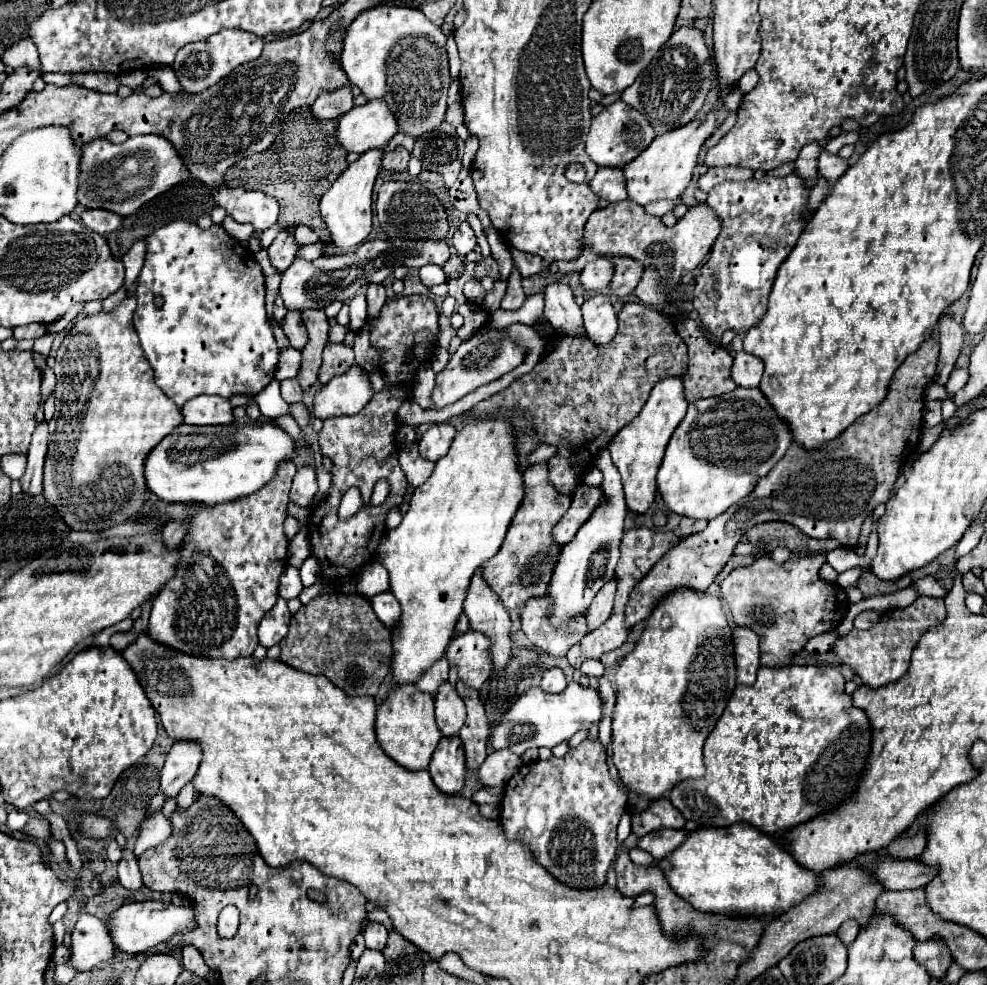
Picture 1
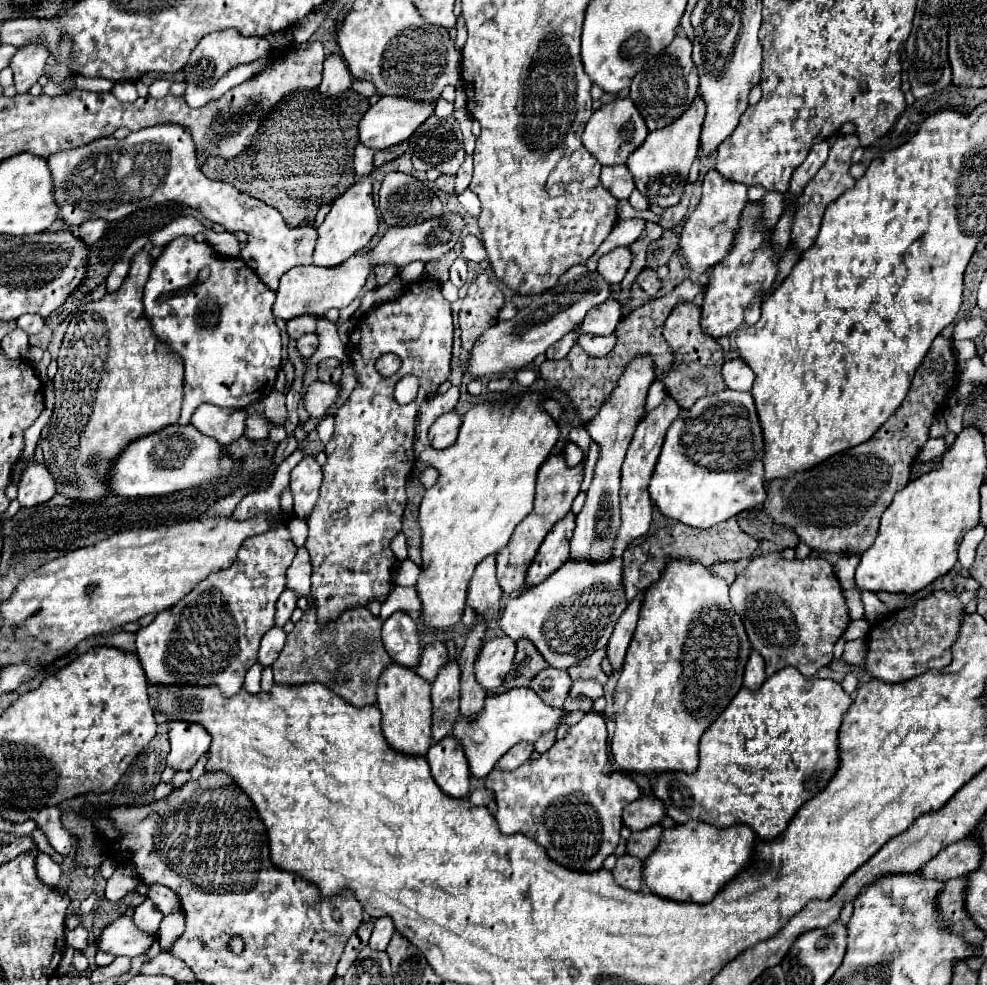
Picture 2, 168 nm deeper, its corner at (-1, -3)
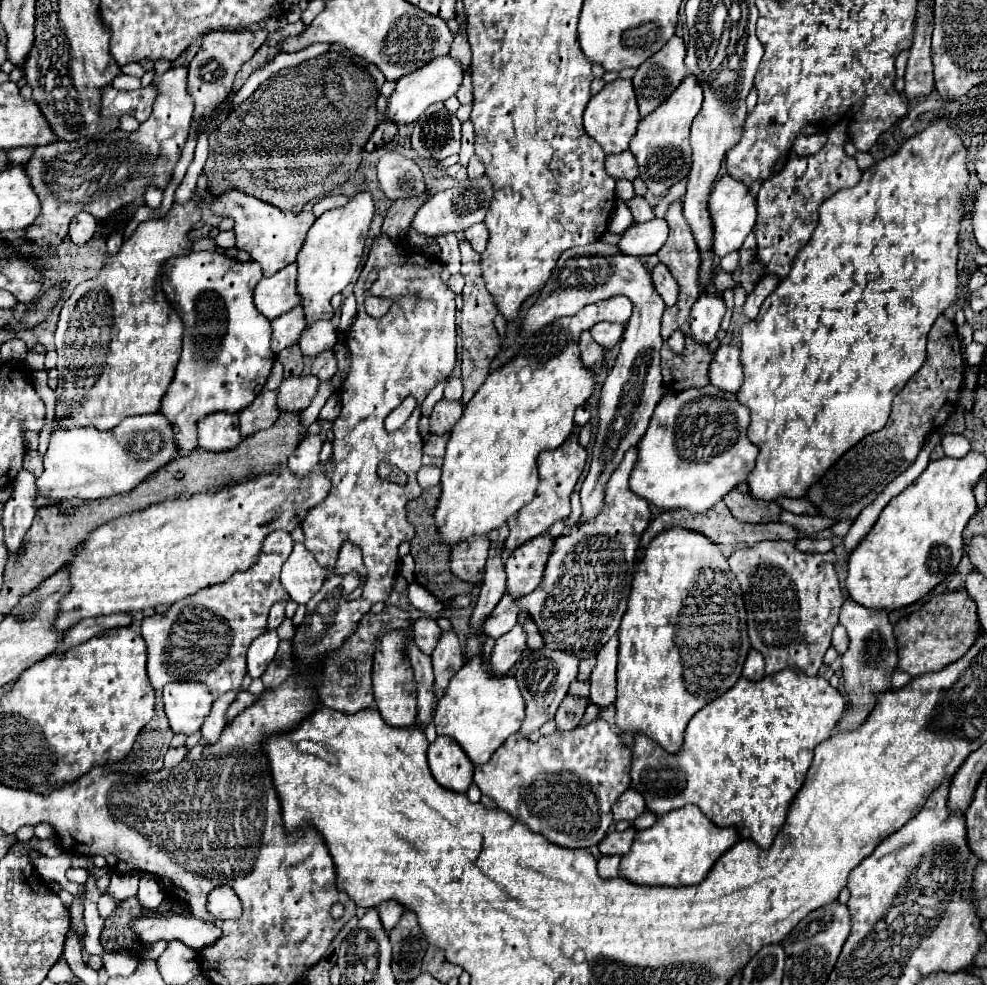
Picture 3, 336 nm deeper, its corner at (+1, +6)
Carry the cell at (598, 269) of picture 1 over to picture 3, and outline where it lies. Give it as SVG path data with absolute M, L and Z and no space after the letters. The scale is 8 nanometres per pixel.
M651 219L647 223L633 225L625 231L623 239L619 241L619 249L625 255L633 255L643 259L645 255L653 255L661 249L669 235L669 227L665 219Z

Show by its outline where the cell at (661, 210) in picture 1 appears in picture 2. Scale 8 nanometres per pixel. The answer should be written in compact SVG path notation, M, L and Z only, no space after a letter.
M631 218L631 220L619 220L617 222L617 226L613 228L613 232L609 234L609 238L601 244L601 248L583 264L585 266L585 270L587 270L587 274L591 274L591 272L595 272L595 266L597 266L597 262L599 262L599 258L601 256L605 256L607 252L611 252L613 248L617 248L617 246L629 246L629 244L633 244L639 236L641 236L641 232L645 230L645 224L647 224L647 220L643 220L643 218Z

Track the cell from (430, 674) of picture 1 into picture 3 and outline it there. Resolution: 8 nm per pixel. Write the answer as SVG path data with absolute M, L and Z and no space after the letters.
M421 617L417 621L413 621L413 633L415 633L415 643L419 647L421 653L431 655L431 651L435 649L439 637L441 637L441 629L437 625L435 619L429 617Z

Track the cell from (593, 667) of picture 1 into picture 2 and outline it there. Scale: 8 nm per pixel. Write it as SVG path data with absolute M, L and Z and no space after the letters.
M575 680L571 686L571 696L575 696L575 698L585 696L585 698L595 700L595 698L603 696L603 684L597 680Z

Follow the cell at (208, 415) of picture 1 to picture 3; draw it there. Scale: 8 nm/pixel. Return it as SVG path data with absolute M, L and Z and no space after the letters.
M213 413L199 421L199 447L205 451L229 451L241 443L239 419L231 413Z

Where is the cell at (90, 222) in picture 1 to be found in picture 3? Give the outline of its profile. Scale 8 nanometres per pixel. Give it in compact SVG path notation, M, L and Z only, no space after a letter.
M79 213L73 223L71 223L71 229L69 229L69 239L75 243L75 245L85 245L93 233L95 233L95 227L97 227L97 219L91 215L91 213Z

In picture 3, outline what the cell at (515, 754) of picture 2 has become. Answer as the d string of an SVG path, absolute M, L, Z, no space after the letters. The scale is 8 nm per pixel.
M549 647L525 649L521 659L517 661L515 669L517 671L515 671L513 677L517 679L517 685L521 689L525 705L527 705L527 717L525 717L519 733L529 735L531 731L539 729L543 723L547 723L555 717L557 707L563 701L563 697L567 695L571 681L577 679L579 659L573 657L573 655L567 655L565 651L557 651L557 649L549 649Z

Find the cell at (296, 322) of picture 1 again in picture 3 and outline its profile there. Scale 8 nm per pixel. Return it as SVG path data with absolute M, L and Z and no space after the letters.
M317 321L313 327L303 331L299 339L299 347L303 355L319 355L327 349L333 349L337 343L337 329L333 327L331 321Z

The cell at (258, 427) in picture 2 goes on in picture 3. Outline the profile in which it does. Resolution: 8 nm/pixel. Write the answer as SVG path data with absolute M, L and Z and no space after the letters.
M263 388L257 399L239 413L239 423L241 423L239 427L243 437L249 437L251 433L267 429L275 423L275 419L279 417L279 409L275 407L275 401L277 401L277 391Z

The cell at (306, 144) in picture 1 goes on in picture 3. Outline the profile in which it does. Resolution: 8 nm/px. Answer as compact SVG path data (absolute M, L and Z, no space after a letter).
M329 51L317 59L281 69L263 81L257 91L233 109L219 129L209 135L209 159L203 167L209 179L209 191L219 197L225 191L237 189L281 211L301 211L313 199L329 195L357 171L363 147L381 123L381 113L375 105L377 97L379 87L371 73L345 53Z

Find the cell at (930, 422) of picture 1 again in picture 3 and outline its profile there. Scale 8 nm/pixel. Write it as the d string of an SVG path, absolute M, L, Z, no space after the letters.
M947 435L947 437L943 437L943 449L945 449L945 455L957 457L957 459L965 457L971 451L969 441L963 435Z

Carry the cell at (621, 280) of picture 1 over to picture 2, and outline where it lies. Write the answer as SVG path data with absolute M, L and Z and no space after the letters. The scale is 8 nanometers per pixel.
M643 268L643 270L639 272L639 276L635 278L635 282L637 282L643 290L647 290L649 296L653 296L653 294L659 290L659 286L661 286L657 274L655 274L651 268Z

